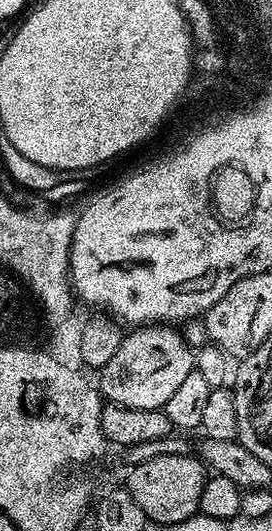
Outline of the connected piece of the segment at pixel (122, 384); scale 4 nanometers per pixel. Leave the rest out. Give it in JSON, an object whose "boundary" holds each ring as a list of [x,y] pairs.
{"boundary":[[[149,324],[131,331],[134,332],[123,336],[115,356],[99,370],[99,392],[113,406],[161,410],[177,386],[194,370],[195,354],[173,326]]]}

